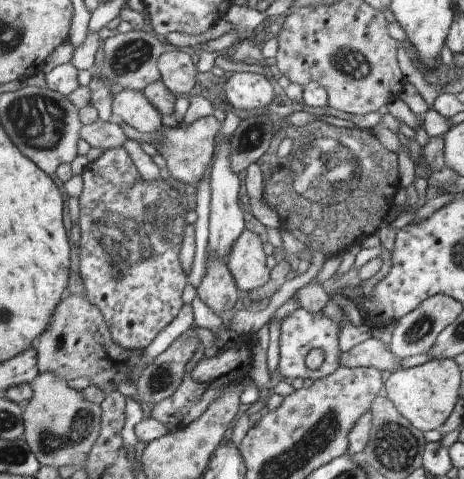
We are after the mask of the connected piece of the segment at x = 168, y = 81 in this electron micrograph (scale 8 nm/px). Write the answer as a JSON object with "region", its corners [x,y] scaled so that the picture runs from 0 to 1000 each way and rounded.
{"region":[[[360,98],[343,115],[338,144],[347,173],[360,182],[360,190],[397,200],[407,198],[422,167],[418,132],[403,109],[386,106],[379,98]]]}

